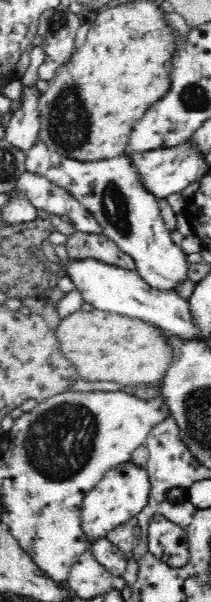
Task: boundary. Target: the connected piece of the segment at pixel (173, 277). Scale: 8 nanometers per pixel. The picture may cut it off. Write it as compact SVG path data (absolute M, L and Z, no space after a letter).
M39 134L25 154L26 170L44 175L75 196L97 220L101 233L133 258L136 272L154 290L177 291L189 273L189 253L171 239L172 231L159 214L158 199L149 194L141 182L137 182L137 172L125 154L108 160L80 162L49 149Z

